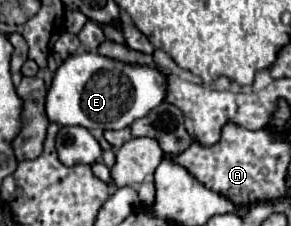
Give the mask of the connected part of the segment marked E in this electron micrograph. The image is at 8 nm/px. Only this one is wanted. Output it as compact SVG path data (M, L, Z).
M96 52L72 54L54 74L46 98L46 116L60 126L84 126L88 130L126 128L166 98L166 88L158 88L156 78L158 68L146 64L126 64Z

